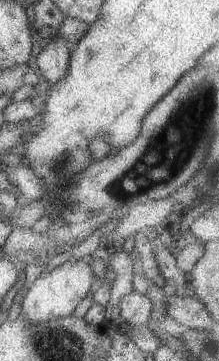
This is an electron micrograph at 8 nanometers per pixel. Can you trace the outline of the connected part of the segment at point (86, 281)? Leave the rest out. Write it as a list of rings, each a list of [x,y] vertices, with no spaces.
[[[88,255],[79,257],[76,261],[66,260],[48,272],[43,271],[43,269],[35,271],[28,278],[29,286],[22,299],[21,315],[31,323],[43,321],[49,317],[72,315],[77,303],[87,295],[87,292],[92,291],[91,285],[94,275],[89,268],[89,258]]]

